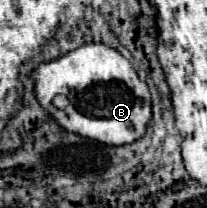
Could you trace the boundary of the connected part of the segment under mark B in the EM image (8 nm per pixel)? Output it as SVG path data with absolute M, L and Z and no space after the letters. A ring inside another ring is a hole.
M103 43L81 45L63 57L41 63L33 69L31 79L39 105L59 127L103 145L127 145L137 141L151 119L151 95L147 85L137 77L123 55ZM55 95L69 97L69 115L67 109L55 109L51 105Z

